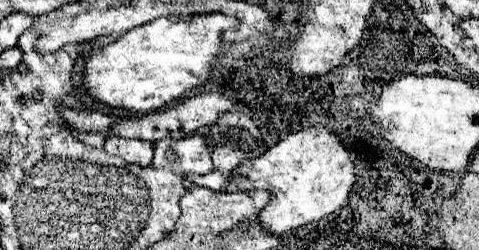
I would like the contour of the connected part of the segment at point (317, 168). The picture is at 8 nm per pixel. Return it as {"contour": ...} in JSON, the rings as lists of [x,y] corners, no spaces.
{"contour":[[[313,125],[287,135],[255,161],[243,161],[235,169],[231,181],[241,191],[273,191],[273,197],[261,211],[259,221],[271,233],[287,233],[337,211],[347,201],[347,195],[355,185],[355,177],[355,163],[341,137],[323,125]]]}

